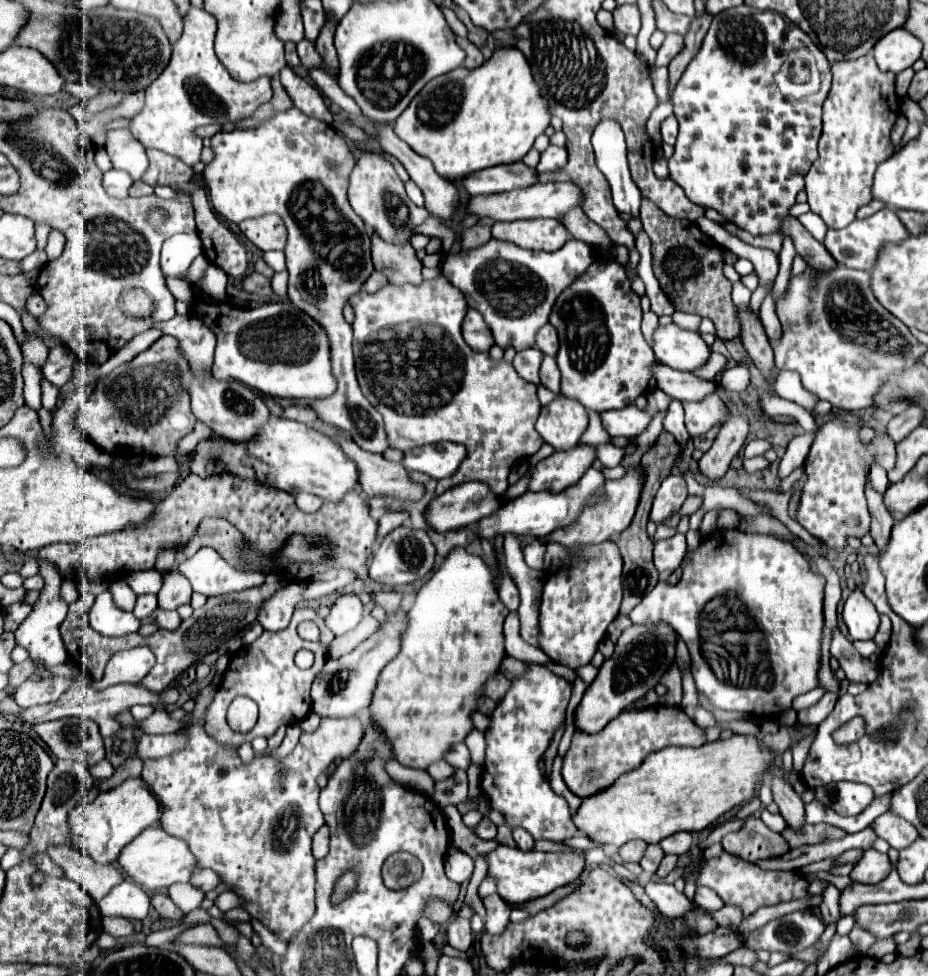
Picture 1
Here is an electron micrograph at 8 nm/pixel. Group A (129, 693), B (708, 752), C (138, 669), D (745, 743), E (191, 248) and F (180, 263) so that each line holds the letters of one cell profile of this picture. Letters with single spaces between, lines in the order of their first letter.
A
B D
C
E F

